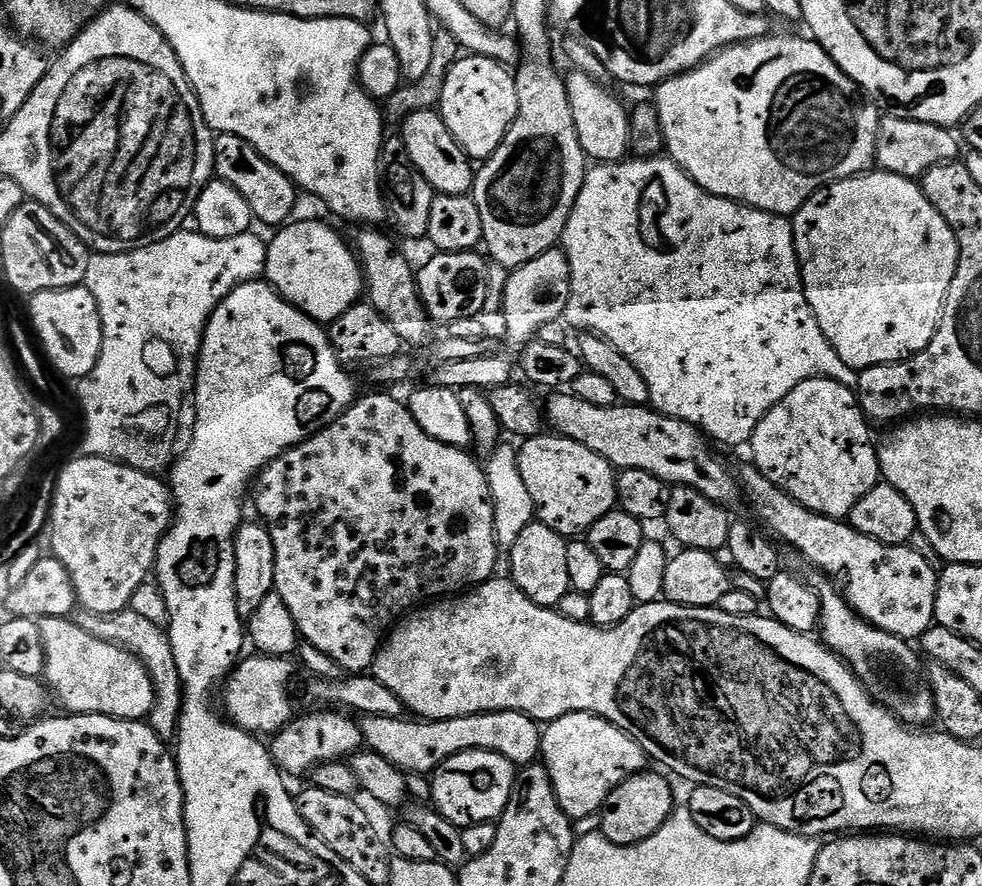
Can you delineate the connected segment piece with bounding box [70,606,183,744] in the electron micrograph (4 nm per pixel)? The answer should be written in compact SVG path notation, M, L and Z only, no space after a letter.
M82 607L73 609L70 619L80 630L101 638L111 644L117 644L134 653L147 666L155 688L155 700L151 714L146 718L151 729L158 734L161 741L170 744L175 741L176 730L179 727L180 710L183 704L183 688L178 674L178 666L174 659L173 646L169 641L167 631L138 613L124 609L113 615L98 615Z

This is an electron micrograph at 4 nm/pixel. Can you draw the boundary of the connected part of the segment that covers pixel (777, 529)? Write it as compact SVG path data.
M751 462L745 464L745 468L738 472L738 488L743 499L745 496L749 506L756 511L757 518L755 517L755 519L757 521L764 520L763 527L781 545L789 544L790 547L797 548L814 567L821 568L829 576L825 577L834 582L835 587L842 593L848 605L863 620L867 620L875 628L886 630L903 640L919 641L922 633L932 627L936 618L938 572L937 569L932 569L931 562L922 553L915 552L912 546L883 544L874 538L866 538L866 534L858 534L858 530L854 530L852 525L844 520L832 520L829 516L819 516L817 512L811 512L806 506L802 506L796 501L793 496L787 496L781 488L774 486L774 482L770 482L770 478L766 478L766 474L758 471L755 464Z

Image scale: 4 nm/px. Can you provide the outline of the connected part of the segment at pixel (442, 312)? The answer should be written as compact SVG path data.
M479 251L470 252L436 252L425 262L419 265L416 272L416 287L420 290L420 301L428 311L429 321L436 320L441 326L453 324L458 318L467 316L480 316L483 308L488 304L488 264L489 261Z

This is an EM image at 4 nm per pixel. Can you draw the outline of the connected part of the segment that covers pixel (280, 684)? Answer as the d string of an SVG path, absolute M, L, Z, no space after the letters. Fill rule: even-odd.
M262 656L241 659L228 673L228 679L222 688L224 708L227 719L243 732L275 734L286 727L294 718L292 700L288 697L288 683L292 680L291 659L282 656Z

